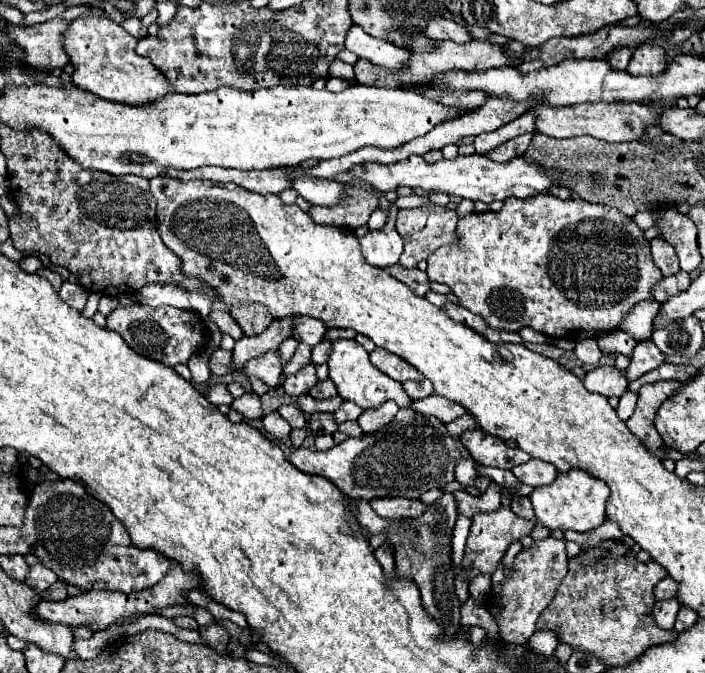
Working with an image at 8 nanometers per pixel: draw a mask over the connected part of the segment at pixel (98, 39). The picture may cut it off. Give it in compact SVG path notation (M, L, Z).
M86 16L74 20L64 34L64 48L76 68L72 82L78 88L94 92L100 98L132 106L144 106L174 92L174 88L166 82L166 78L150 62L150 58L136 54L136 44L138 40L134 36L130 36L122 26L108 18Z

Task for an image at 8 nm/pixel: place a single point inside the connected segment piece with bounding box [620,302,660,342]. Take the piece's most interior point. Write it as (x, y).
(637, 324)

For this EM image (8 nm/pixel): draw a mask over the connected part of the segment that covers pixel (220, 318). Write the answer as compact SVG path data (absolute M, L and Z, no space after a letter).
M214 302L212 320L218 324L218 328L220 328L224 334L232 336L234 340L238 340L238 338L244 336L244 334L242 334L242 328L234 322L234 318L232 318L228 312L222 312L222 302Z

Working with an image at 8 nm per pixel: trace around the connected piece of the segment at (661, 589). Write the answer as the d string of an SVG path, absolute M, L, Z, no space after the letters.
M664 578L664 580L658 582L658 586L656 586L656 598L658 598L658 600L676 598L676 592L678 592L678 582L674 582L672 578Z

